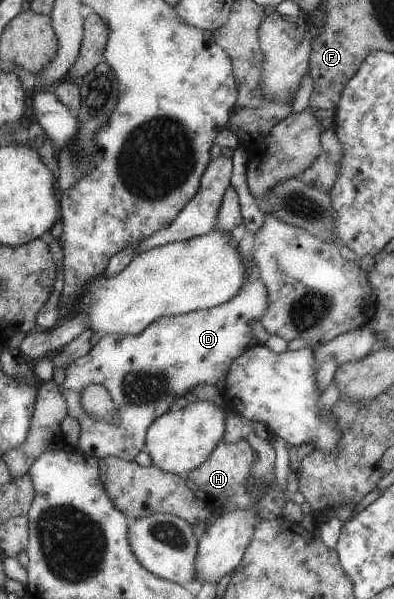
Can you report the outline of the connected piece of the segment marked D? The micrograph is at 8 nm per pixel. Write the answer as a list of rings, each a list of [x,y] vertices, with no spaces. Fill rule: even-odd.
[[[242,255],[244,261],[244,275],[246,281],[242,289],[236,293],[230,301],[220,303],[209,309],[202,309],[172,315],[170,317],[158,317],[152,321],[143,332],[137,335],[117,335],[106,333],[101,335],[98,343],[91,347],[88,353],[74,359],[70,365],[65,366],[66,374],[62,381],[61,391],[68,412],[80,421],[77,451],[84,456],[93,459],[104,459],[104,457],[116,457],[123,461],[132,462],[134,455],[142,451],[146,444],[146,429],[150,423],[154,423],[163,416],[164,411],[170,409],[170,405],[182,395],[202,383],[216,383],[225,379],[228,367],[232,364],[234,357],[239,357],[247,348],[256,343],[250,328],[250,321],[260,321],[264,311],[267,309],[267,289],[258,277],[258,271],[251,256]],[[101,384],[111,393],[112,401],[116,404],[118,423],[106,423],[102,419],[92,419],[80,405],[80,391],[86,389],[86,385]]]

